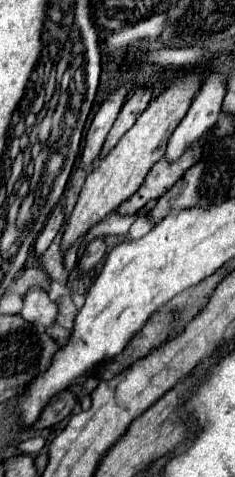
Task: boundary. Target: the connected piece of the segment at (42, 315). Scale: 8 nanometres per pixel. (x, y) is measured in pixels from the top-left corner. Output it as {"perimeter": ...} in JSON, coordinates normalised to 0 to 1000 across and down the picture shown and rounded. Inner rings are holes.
{"perimeter":[[[132,602],[106,614],[98,648],[81,660],[157,686],[209,686],[243,665],[243,635],[209,627],[183,602]]]}

